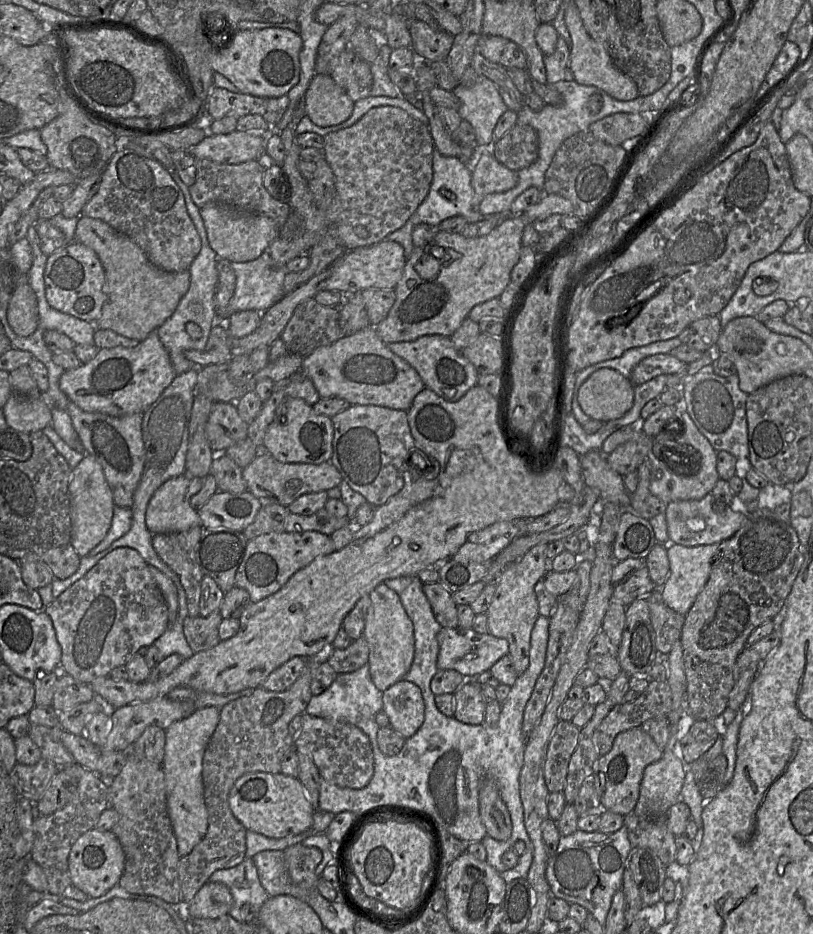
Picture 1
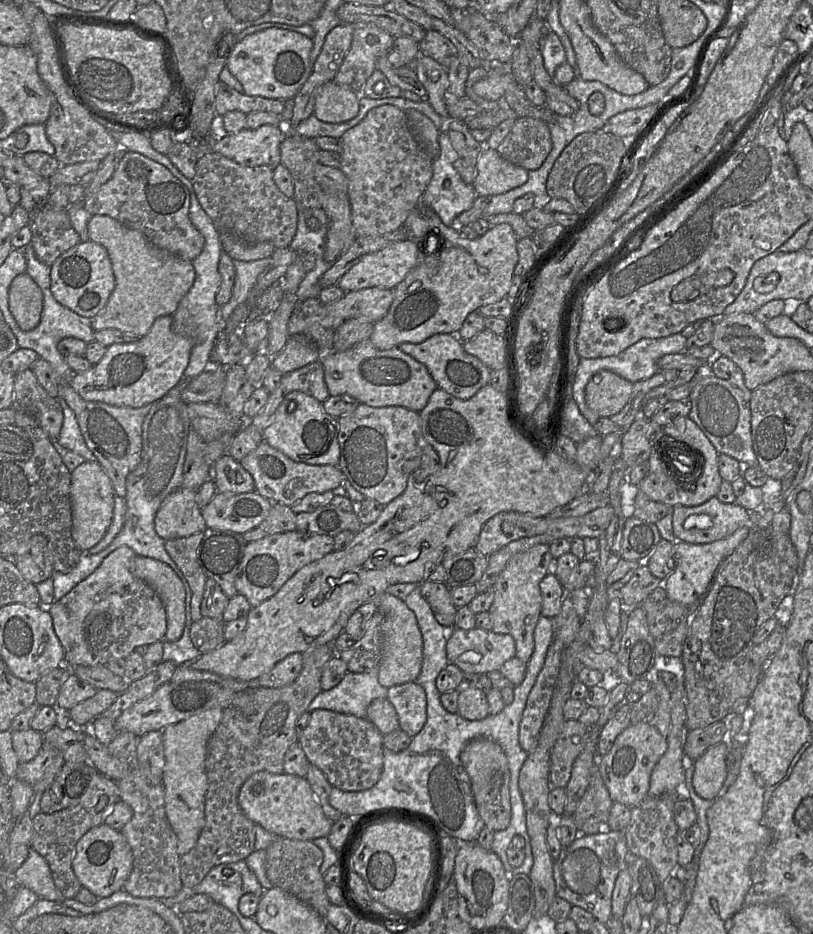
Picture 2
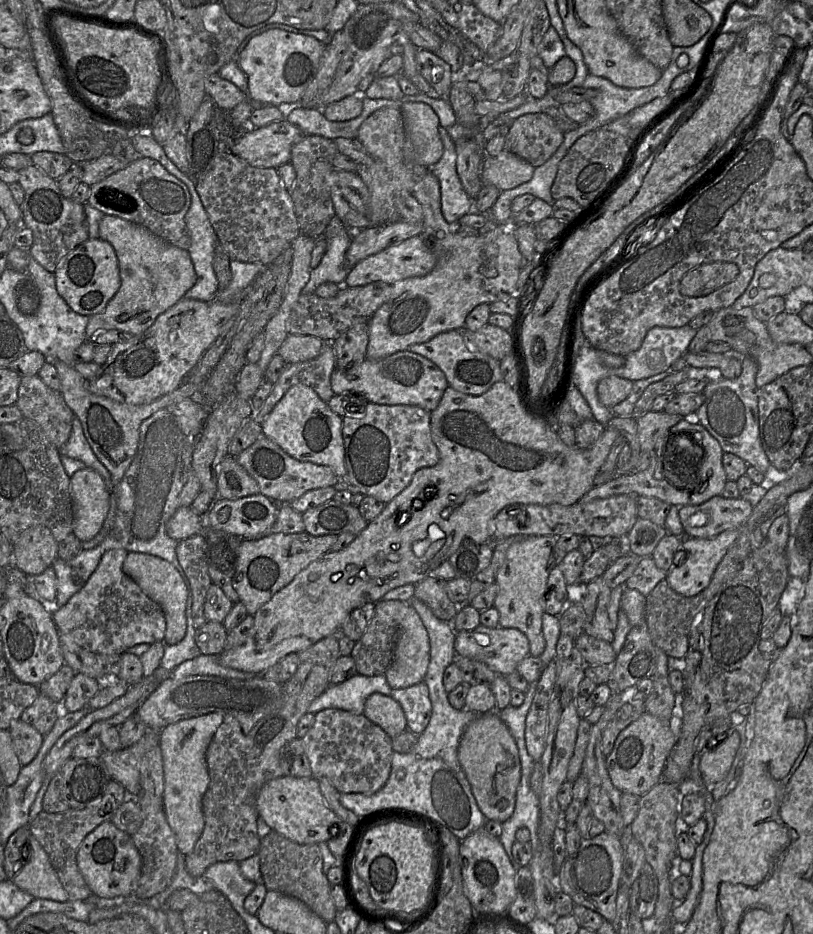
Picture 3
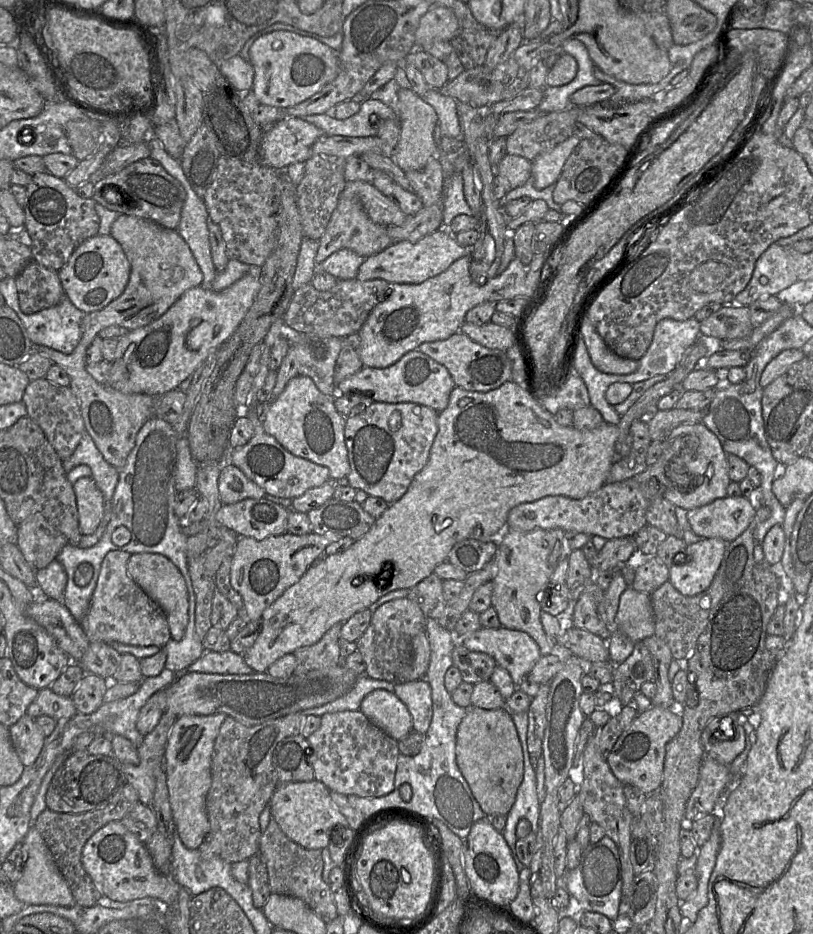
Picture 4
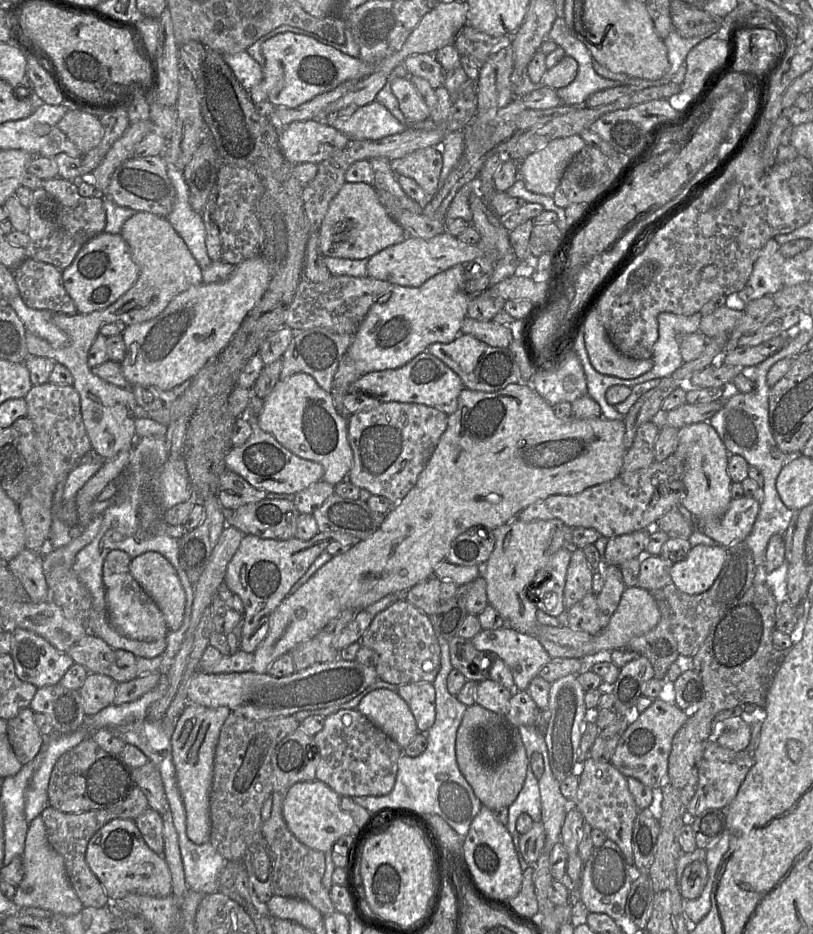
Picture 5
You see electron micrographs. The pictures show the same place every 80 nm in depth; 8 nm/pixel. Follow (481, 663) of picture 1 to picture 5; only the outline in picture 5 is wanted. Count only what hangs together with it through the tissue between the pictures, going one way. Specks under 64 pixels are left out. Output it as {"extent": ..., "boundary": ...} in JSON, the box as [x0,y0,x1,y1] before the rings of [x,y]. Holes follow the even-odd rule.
{"extent":[471,626,551,691],"boundary":[[[508,626],[481,630],[471,642],[477,650],[489,652],[507,664],[518,691],[526,691],[531,680],[551,659],[537,637]]]}

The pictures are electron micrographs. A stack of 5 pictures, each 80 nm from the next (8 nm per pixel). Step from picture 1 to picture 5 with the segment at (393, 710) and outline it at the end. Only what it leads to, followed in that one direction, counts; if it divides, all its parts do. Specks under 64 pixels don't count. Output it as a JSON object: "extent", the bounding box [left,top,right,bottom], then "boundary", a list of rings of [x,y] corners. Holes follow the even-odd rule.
{"extent":[397,682,436,733],"boundary":[[[416,682],[398,687],[397,694],[407,703],[420,733],[427,733],[436,717],[435,689],[432,683]]]}

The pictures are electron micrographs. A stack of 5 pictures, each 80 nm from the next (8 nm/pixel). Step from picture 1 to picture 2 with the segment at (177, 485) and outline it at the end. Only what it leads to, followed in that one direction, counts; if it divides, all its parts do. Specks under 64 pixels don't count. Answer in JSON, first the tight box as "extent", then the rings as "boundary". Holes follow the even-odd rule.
{"extent":[154,487,207,540],"boundary":[[[180,487],[161,503],[154,518],[156,533],[164,540],[203,533],[207,528],[195,499],[196,490]]]}

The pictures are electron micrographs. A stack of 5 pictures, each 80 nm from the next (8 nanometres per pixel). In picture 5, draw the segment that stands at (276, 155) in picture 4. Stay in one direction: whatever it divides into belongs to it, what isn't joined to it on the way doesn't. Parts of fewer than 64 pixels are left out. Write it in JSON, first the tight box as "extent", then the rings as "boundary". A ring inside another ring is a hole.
{"extent":[279,120,350,165],"boundary":[[[322,120],[294,121],[280,129],[279,145],[293,165],[319,164],[345,148],[350,138]]]}

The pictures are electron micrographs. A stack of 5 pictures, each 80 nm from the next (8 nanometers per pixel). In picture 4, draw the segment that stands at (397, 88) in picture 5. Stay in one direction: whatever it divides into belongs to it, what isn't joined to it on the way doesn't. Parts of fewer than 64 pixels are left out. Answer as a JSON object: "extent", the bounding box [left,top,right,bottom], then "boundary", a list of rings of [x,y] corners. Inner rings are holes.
{"extent":[392,89,439,172],"boundary":[[[412,89],[398,91],[400,138],[392,158],[404,172],[421,170],[430,158],[438,155],[439,147],[434,139],[434,128],[438,116],[434,108],[425,102]]]}

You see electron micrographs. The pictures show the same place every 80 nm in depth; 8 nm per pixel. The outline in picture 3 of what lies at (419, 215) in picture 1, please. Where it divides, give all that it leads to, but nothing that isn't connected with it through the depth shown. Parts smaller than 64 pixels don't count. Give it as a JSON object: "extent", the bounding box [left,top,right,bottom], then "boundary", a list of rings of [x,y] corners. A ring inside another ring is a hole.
{"extent":[430,126,474,225],"boundary":[[[439,126],[439,135],[443,143],[443,154],[439,161],[430,167],[430,171],[438,178],[441,191],[441,208],[445,220],[456,225],[459,219],[471,213],[474,201],[465,192],[457,173],[456,145],[447,128]]]}

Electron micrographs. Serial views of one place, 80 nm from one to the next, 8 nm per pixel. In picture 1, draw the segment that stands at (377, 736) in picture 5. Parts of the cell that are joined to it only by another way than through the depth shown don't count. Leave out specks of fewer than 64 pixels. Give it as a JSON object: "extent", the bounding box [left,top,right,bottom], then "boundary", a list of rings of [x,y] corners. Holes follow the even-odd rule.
{"extent":[293,713,374,789],"boundary":[[[303,713],[302,728],[293,738],[297,752],[308,755],[319,770],[322,779],[341,788],[361,789],[368,785],[374,774],[374,756],[370,739],[358,727]]]}

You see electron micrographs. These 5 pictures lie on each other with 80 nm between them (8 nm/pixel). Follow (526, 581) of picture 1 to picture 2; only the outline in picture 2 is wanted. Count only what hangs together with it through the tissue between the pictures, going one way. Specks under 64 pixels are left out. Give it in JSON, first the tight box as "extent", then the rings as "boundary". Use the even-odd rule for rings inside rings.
{"extent":[488,544,552,663],"boundary":[[[538,544],[513,556],[493,585],[494,598],[488,610],[491,631],[509,634],[515,641],[515,657],[528,663],[534,651],[534,630],[541,616],[541,580],[552,569],[552,555],[548,544]]]}

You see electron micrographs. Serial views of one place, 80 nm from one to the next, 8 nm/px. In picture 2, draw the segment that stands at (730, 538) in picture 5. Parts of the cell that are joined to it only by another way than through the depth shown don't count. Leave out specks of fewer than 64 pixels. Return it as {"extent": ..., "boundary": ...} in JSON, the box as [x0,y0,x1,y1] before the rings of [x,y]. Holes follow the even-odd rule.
{"extent":[672,497,750,543],"boundary":[[[712,497],[698,506],[672,507],[673,533],[677,540],[710,543],[734,533],[749,523],[750,512],[737,503],[723,503]]]}

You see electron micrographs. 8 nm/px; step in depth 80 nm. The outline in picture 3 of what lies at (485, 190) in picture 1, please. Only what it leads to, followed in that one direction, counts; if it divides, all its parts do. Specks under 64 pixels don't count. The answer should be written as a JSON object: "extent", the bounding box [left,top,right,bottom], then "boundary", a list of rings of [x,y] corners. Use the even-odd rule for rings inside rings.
{"extent":[481,149,533,191],"boundary":[[[504,149],[497,156],[484,158],[481,181],[483,186],[493,185],[505,191],[528,182],[533,171],[529,162]]]}

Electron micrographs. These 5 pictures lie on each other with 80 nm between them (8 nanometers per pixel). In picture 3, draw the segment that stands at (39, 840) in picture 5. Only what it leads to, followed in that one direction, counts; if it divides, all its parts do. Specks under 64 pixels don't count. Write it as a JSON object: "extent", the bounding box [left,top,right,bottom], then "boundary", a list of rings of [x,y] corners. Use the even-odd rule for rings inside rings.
{"extent":[12,834,68,901],"boundary":[[[30,834],[22,849],[23,865],[12,878],[13,883],[34,898],[68,901],[47,853],[36,838]]]}

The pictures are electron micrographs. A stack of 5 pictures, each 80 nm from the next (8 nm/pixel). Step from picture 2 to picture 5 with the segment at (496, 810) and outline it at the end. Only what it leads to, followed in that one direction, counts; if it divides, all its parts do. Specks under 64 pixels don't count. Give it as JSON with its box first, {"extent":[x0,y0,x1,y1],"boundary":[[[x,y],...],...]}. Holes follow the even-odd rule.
{"extent":[456,704,528,811],"boundary":[[[473,704],[467,707],[456,736],[456,760],[459,770],[472,787],[481,804],[492,811],[509,807],[516,800],[524,785],[528,766],[526,750],[520,738],[518,727],[510,727],[514,750],[506,761],[499,764],[489,761],[482,763],[477,758],[476,749],[478,749],[478,745],[481,745],[480,734],[485,737],[486,732],[490,729],[507,725],[504,716],[478,704]]]}

